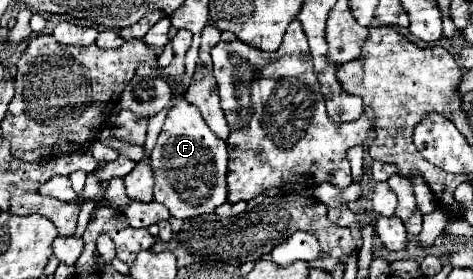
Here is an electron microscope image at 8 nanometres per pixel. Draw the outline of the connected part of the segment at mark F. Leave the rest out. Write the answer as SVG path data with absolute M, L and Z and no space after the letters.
M179 29L171 41L175 51L173 63L167 67L155 67L157 75L165 79L173 89L173 107L167 111L167 119L149 157L149 165L153 167L155 175L155 201L163 203L177 219L213 213L227 201L227 143L209 131L197 107L193 107L185 95L179 93L181 79L185 77L185 53L191 47L191 39L193 35L189 29Z

